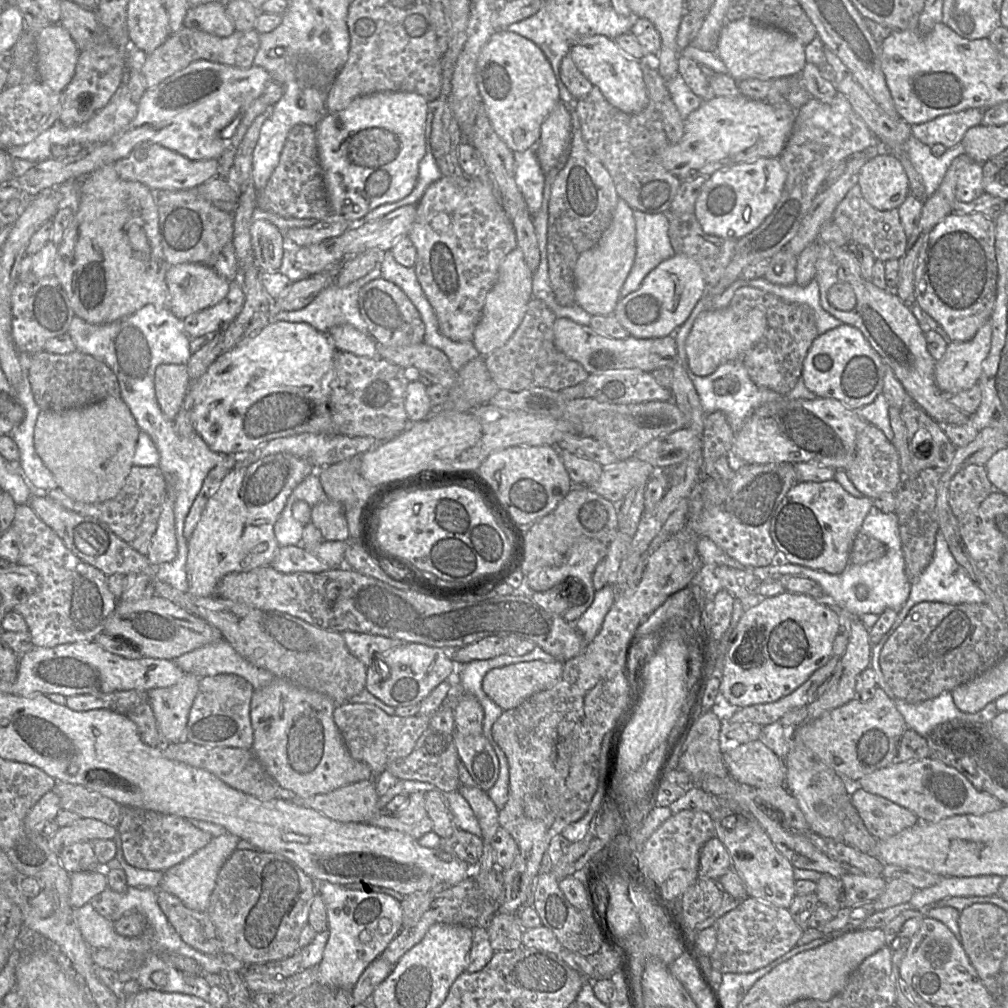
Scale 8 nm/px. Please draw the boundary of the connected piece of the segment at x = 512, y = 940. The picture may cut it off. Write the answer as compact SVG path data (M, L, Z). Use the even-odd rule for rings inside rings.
M496 913L487 925L489 941L495 952L522 946L523 930L517 914Z

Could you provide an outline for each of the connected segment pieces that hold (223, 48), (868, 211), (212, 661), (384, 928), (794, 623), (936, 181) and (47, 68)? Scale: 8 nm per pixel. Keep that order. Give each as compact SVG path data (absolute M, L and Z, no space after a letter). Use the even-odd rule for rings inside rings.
M182 26L178 31L170 34L162 45L145 55L141 74L146 87L150 88L187 67L191 62L200 59L237 68L249 68L253 65L253 58L259 48L259 42L259 33L254 28L246 31L235 30L230 36L219 37Z
M858 184L854 185L838 203L833 221L846 238L866 246L876 260L886 262L890 259L900 259L905 252L908 236L901 224L898 209L880 211L874 208L862 196Z
M224 639L200 647L172 660L184 673L200 678L219 674L234 674L247 680L254 690L268 685L274 675L256 667Z
M328 881L316 882L316 893L322 896L326 906L329 937L322 960L317 965L318 977L315 983L352 989L365 968L382 954L400 931L402 927L401 904L387 894L350 889Z
M785 591L777 596L762 598L757 605L743 613L729 637L719 693L737 708L775 702L791 694L816 670L828 663L833 656L833 642L841 624L841 615L837 611L823 601L808 595ZM736 683L745 686L745 692L738 697L731 691Z
M911 135L907 141L907 153L915 170L922 178L926 197L929 197L940 186L952 160L965 154L965 148L959 143L947 149L940 157L935 157L931 153L930 146Z
M51 23L36 32L36 65L39 82L61 93L71 81L79 49L60 23Z

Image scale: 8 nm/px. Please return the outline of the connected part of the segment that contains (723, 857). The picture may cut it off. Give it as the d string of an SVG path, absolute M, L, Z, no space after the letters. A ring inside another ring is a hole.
M716 837L709 839L699 853L699 875L717 881L730 868L731 858L723 843Z

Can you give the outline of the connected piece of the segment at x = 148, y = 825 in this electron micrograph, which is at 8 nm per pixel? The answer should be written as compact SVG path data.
M129 806L121 808L117 831L124 857L130 865L162 872L181 863L213 838L211 834L195 827L188 819Z

